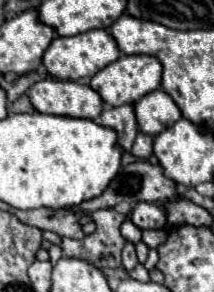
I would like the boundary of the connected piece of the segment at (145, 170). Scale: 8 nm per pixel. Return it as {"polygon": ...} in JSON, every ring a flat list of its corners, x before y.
{"polygon":[[136,161,132,165,126,165,118,171,118,175,112,179,110,187,106,187,106,191,100,195,100,197,94,197,90,201,84,201,80,203,78,207,70,207,72,213,92,213,92,211,98,211,98,209,112,209,114,205,118,203,130,203,130,205,136,205,140,201,148,201,148,203,162,203,166,199,176,199,176,189,174,189,174,183,170,179,164,177,162,173,162,167,160,165,150,165,148,161]]}

